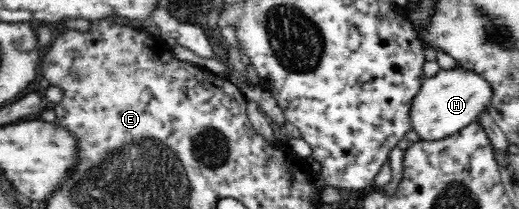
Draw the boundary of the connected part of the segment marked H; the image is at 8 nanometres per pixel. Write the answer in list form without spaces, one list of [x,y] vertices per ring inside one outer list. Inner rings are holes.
[[[459,65],[454,69],[440,70],[433,77],[425,78],[419,93],[412,99],[409,112],[412,130],[424,141],[440,141],[457,133],[476,121],[483,110],[490,106],[493,90],[491,84],[475,72],[465,70]]]

